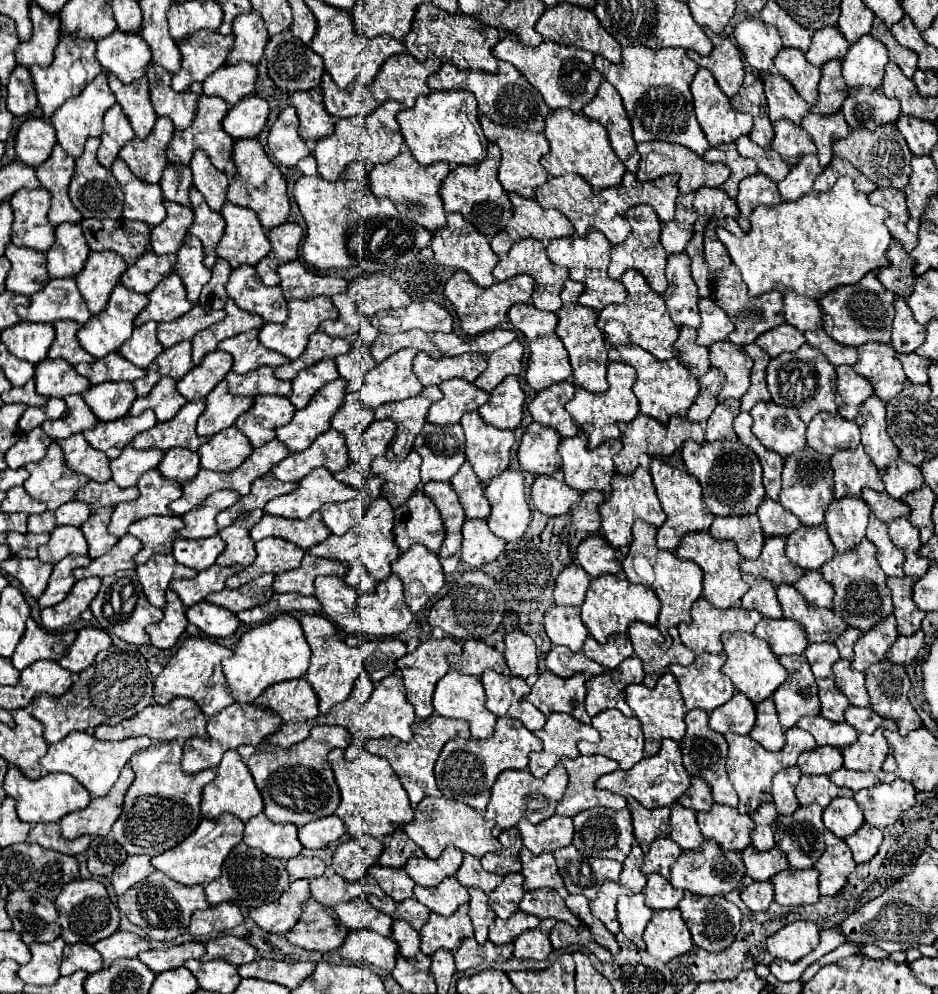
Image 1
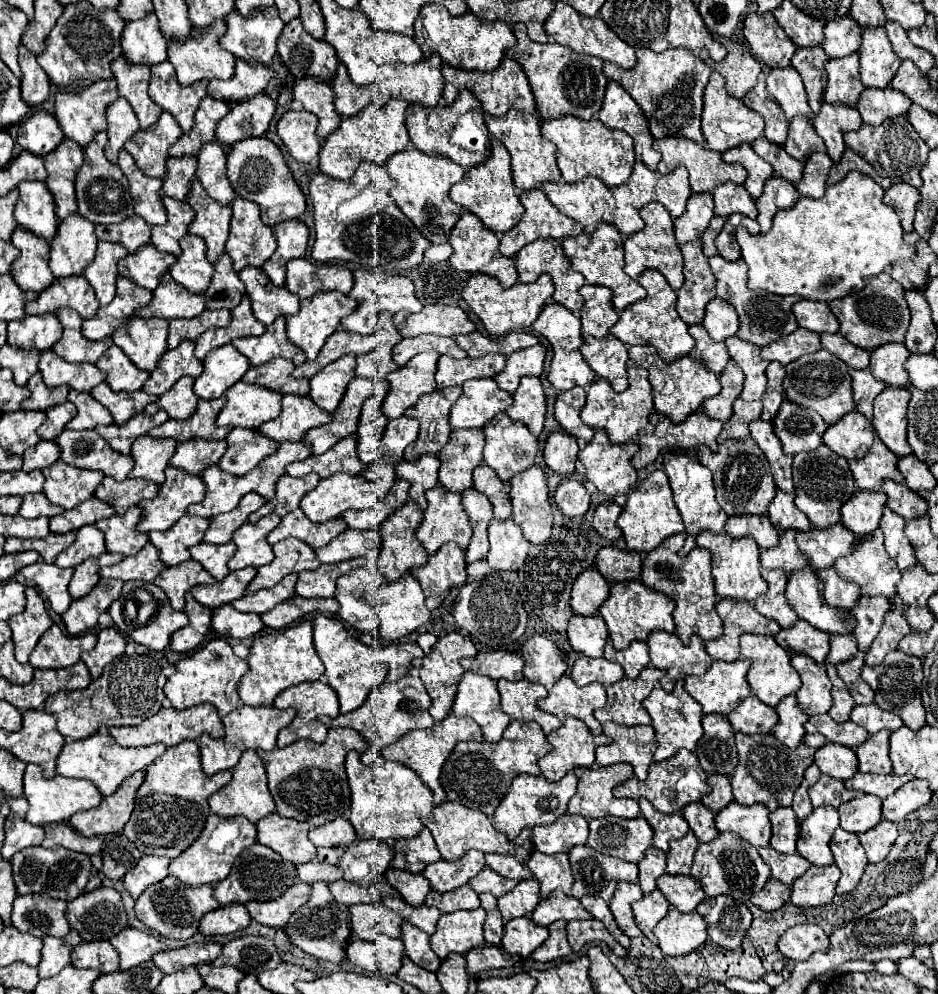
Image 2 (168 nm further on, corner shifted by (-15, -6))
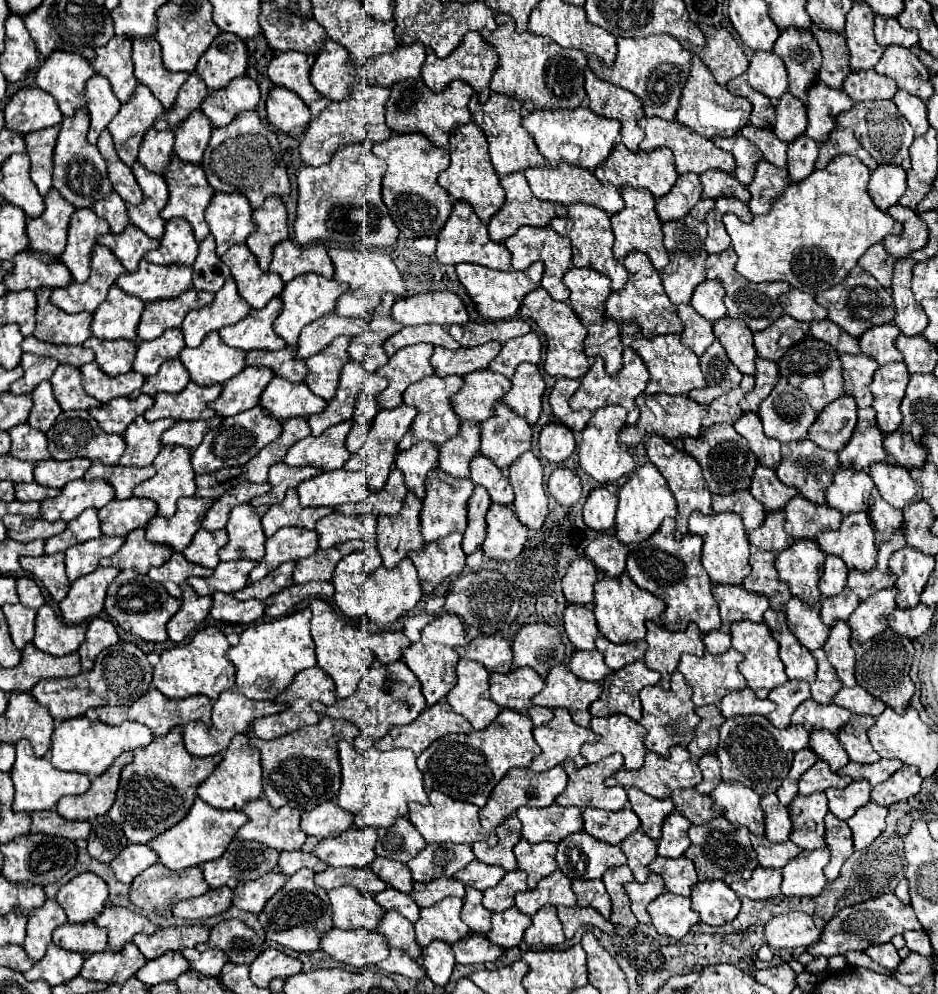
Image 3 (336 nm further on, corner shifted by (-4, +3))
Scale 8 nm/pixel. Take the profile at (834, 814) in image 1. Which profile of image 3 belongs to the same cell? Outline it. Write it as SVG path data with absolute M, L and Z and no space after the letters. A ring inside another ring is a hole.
M860 779L852 781L844 789L828 789L824 793L830 801L830 813L838 819L850 819L860 807L864 807L864 803L870 801L870 791L870 783Z

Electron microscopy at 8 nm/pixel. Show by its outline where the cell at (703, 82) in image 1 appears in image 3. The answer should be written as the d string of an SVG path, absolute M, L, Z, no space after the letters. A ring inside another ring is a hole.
M694 55L692 57L692 71L690 71L686 87L682 91L682 103L680 103L680 109L676 111L678 123L690 127L692 131L700 133L706 139L712 139L716 135L732 137L732 135L740 133L742 127L748 125L750 113L752 113L752 103L744 97L732 95L726 87L720 87L714 81L710 69Z

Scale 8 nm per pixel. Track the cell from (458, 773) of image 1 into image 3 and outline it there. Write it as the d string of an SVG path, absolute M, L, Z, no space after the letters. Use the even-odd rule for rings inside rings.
M502 709L488 729L436 739L418 757L418 769L424 773L426 791L444 791L446 795L452 795L452 799L484 807L492 789L500 783L506 771L510 767L530 767L536 755L540 755L540 747L532 737L532 721L518 711Z

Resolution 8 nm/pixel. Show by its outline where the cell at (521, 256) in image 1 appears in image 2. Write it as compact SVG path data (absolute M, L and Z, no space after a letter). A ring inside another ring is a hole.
M535 240L527 246L523 246L517 256L517 272L519 272L519 280L521 282L535 282L543 272L549 272L553 276L553 282L555 282L555 296L553 300L563 304L567 310L571 312L579 312L581 306L583 306L583 298L579 294L579 288L585 284L585 278L581 276L581 272L575 272L571 268L571 262L567 260L565 252L563 252L563 246L559 240Z

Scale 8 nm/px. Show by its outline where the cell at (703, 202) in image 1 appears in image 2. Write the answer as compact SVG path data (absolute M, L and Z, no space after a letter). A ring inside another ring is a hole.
M723 182L717 188L713 188L715 198L715 214L717 216L729 216L729 214L745 214L749 218L757 218L757 208L753 196L739 184Z

